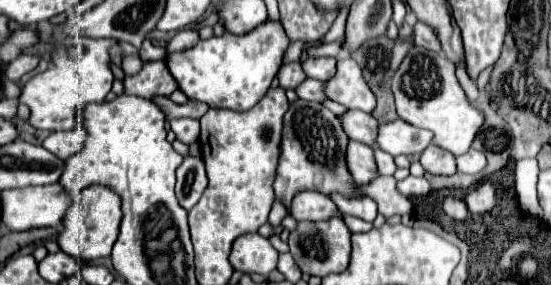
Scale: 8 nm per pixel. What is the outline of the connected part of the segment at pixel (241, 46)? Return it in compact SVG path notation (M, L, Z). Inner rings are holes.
M266 21L244 35L226 31L220 37L198 41L198 45L194 45L192 49L168 53L166 65L188 99L208 103L210 107L246 111L266 95L274 75L280 69L286 47L288 37L282 25Z

